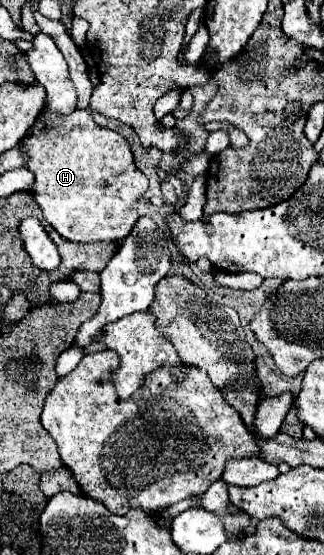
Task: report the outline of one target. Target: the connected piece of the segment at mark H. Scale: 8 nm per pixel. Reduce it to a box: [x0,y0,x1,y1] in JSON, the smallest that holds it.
[18,108,148,243]

